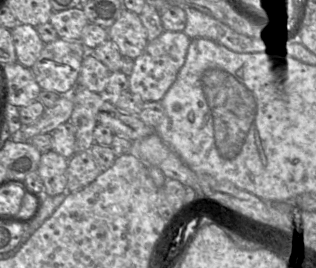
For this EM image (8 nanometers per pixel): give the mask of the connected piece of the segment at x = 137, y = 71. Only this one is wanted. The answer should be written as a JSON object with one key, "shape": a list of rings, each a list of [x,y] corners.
{"shape":[[[164,31],[155,40],[148,42],[144,51],[134,59],[129,76],[129,91],[139,96],[144,103],[161,101],[185,63],[190,42],[191,39],[183,31]]]}

